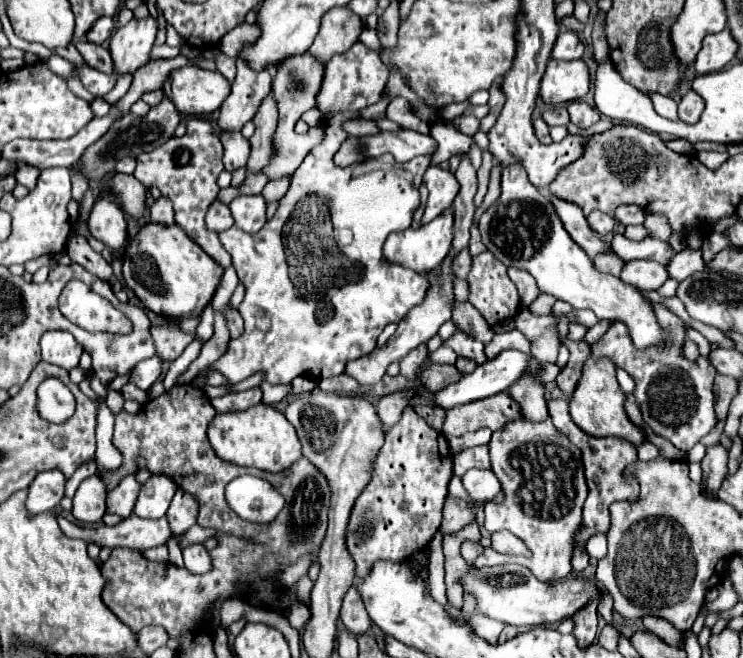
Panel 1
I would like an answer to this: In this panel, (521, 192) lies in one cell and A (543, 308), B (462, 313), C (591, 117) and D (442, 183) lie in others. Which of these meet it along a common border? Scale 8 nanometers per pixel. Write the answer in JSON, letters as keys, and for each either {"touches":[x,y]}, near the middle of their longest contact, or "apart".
{"A":{"touches":[549,295]},"B":"apart","C":"apart","D":"apart"}

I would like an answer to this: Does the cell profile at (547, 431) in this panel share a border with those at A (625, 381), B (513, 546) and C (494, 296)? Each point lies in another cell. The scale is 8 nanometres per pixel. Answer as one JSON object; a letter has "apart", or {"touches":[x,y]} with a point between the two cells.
{"A":"apart","B":{"touches":[517,537]},"C":"apart"}

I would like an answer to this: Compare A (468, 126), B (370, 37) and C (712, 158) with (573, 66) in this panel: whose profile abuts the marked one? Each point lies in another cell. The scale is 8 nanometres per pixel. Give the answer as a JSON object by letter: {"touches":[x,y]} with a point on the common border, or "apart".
{"A":"apart","B":"apart","C":"apart"}

